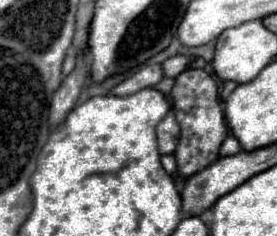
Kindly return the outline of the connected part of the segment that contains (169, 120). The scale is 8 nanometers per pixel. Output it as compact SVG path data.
M173 111L167 113L167 117L157 125L157 143L161 153L173 153L175 143L179 141L179 125L175 121Z

